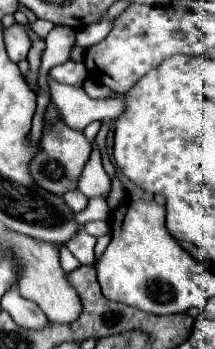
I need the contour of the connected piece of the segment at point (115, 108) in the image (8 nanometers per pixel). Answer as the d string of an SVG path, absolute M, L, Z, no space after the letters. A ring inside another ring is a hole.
M48 80L50 84L50 94L52 94L52 102L54 106L58 108L60 112L60 118L74 130L84 130L90 122L94 120L104 120L104 118L116 118L120 114L124 114L126 110L126 102L122 96L116 96L116 98L108 98L108 100L94 100L90 96L86 96L86 92L82 90L76 90L76 88L68 88L64 84L52 84L52 80Z

